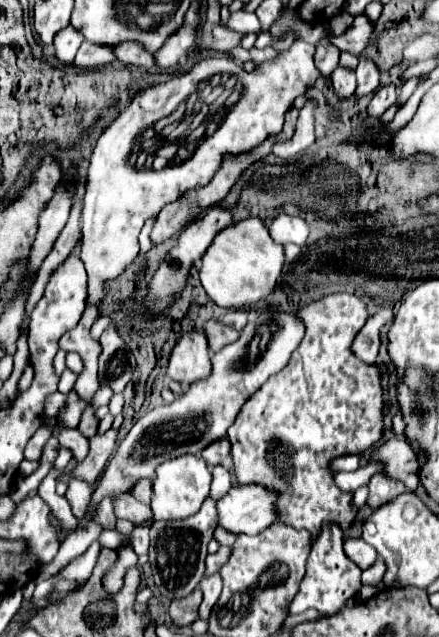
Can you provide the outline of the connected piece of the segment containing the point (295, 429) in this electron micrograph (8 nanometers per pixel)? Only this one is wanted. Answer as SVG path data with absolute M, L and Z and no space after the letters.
M327 295L319 301L313 301L305 307L299 309L299 315L303 315L303 321L307 323L307 335L303 337L303 341L299 343L299 347L293 351L289 363L275 375L271 375L267 379L267 383L257 391L253 393L247 403L241 407L235 423L229 427L229 441L233 445L231 449L231 455L233 455L233 469L235 469L235 475L237 475L237 481L239 483L267 483L269 487L279 487L279 491L283 491L283 507L287 507L287 519L283 519L283 523L295 527L295 529L309 529L313 533L313 539L319 535L319 527L323 521L333 521L333 523L339 523L343 527L343 531L349 529L349 525L353 523L357 511L355 507L351 507L351 493L343 493L337 489L337 485L333 483L333 471L329 469L329 463L331 459L339 457L339 455L345 455L345 453L363 453L367 449L371 449L373 445L377 445L381 441L381 433L383 433L383 399L381 399L381 375L379 375L379 369L375 365L367 365L363 363L361 359L357 359L351 351L351 343L353 343L353 337L359 333L359 329L365 325L365 321L369 319L369 313L367 313L367 305L355 297L355 295Z

